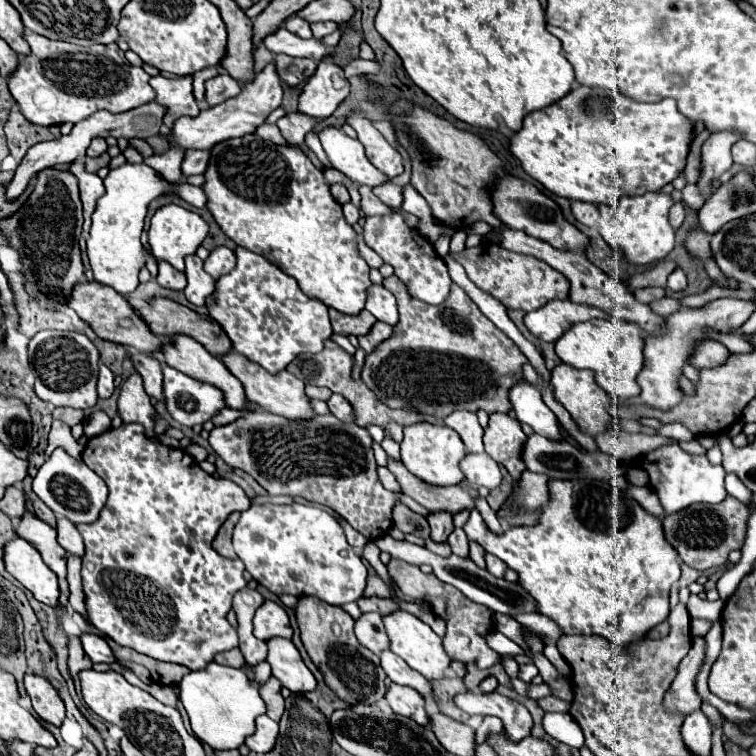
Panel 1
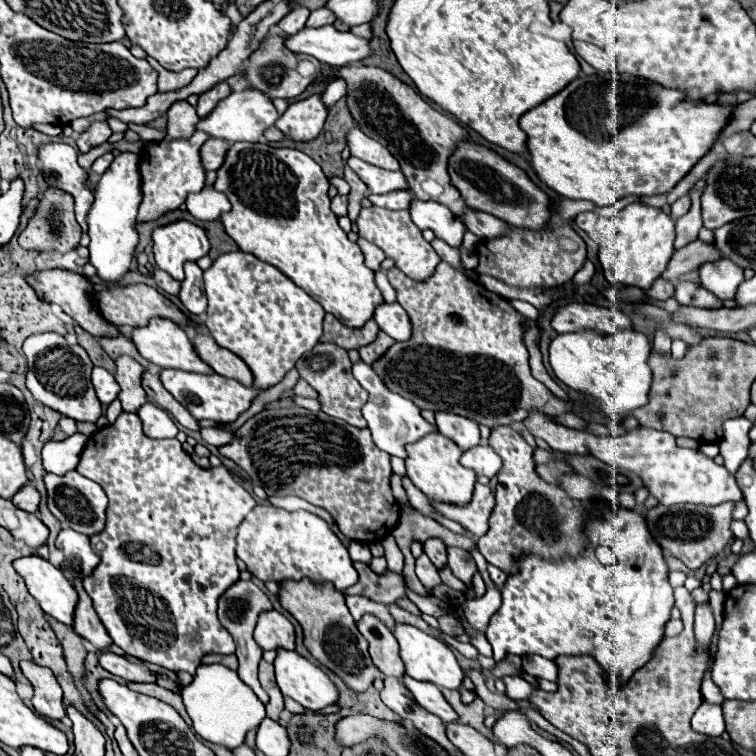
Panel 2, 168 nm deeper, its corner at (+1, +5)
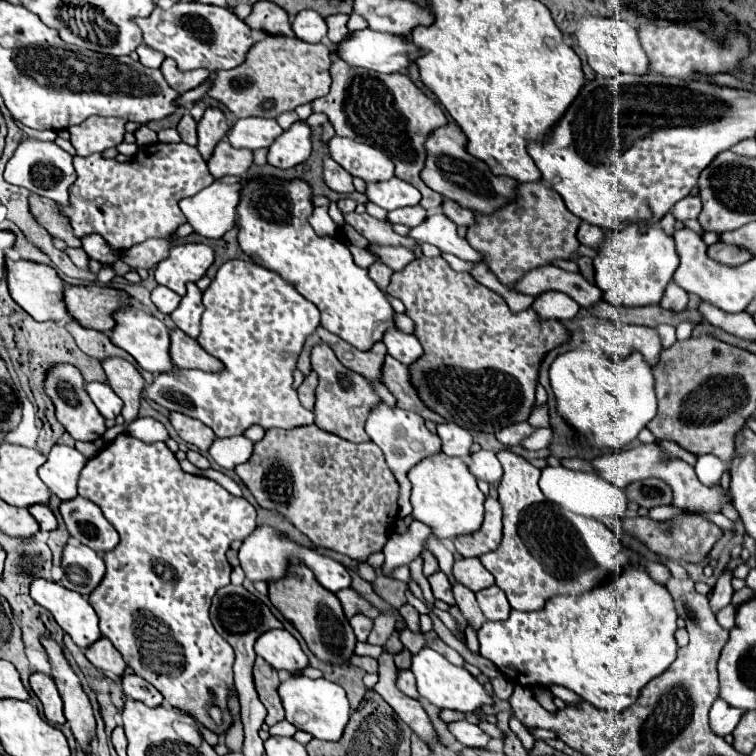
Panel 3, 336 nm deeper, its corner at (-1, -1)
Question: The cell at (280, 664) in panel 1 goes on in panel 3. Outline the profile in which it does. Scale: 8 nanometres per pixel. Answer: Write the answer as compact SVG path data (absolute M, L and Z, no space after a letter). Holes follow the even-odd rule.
M289 676L285 682L279 684L279 696L283 702L283 708L287 712L287 720L295 724L299 730L305 730L321 740L339 740L343 734L343 728L349 720L349 702L345 696L345 690L329 682L325 678L311 680L307 676Z

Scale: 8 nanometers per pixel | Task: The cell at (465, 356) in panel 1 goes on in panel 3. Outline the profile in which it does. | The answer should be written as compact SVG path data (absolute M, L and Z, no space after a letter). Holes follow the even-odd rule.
M423 256L409 262L403 270L391 276L387 292L405 304L405 314L415 322L415 335L423 346L423 356L409 364L409 376L427 408L449 418L449 422L479 432L499 432L505 426L525 422L529 418L535 406L539 364L551 348L567 340L567 330L559 320L545 320L539 324L539 318L531 308L513 314L497 292L479 284L471 274L451 270L441 256Z

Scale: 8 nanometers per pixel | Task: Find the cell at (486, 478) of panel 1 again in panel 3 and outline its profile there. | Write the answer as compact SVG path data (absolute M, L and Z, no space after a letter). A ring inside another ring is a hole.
M481 450L471 454L469 458L469 472L477 478L477 480L485 480L489 484L499 482L503 478L503 466L497 460L495 452L489 450Z

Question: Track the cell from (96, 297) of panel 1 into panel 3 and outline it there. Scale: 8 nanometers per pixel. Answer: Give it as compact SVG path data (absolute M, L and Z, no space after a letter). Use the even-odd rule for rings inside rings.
M7 260L7 280L9 280L9 292L13 300L29 312L35 320L45 322L45 320L55 320L55 322L71 322L75 320L65 304L65 284L51 266L35 264L35 262L11 262Z

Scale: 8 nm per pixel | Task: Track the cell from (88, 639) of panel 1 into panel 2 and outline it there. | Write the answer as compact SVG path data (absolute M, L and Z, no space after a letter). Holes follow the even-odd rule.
M109 650L101 654L99 664L113 676L123 678L125 682L155 682L155 672L149 666L129 662L127 658L121 658Z

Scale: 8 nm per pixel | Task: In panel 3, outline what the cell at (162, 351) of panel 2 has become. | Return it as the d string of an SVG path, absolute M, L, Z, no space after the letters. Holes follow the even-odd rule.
M129 306L123 312L117 312L115 320L117 320L117 326L111 336L113 344L117 344L125 352L129 352L143 370L153 372L153 374L163 374L163 372L175 370L175 364L171 362L171 354L169 354L169 348L171 348L169 328L161 320L147 314L139 306Z

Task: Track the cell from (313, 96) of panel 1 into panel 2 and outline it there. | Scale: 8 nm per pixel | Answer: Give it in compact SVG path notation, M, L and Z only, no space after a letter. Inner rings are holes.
M319 94L309 96L307 100L293 102L283 116L275 122L275 128L279 128L287 138L295 142L309 142L315 140L325 124L327 108L319 100Z

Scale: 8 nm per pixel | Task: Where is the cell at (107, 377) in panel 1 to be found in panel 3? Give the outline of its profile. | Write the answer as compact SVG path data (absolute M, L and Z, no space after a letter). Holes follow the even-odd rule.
M89 382L89 384L87 384L87 392L89 392L91 400L95 402L95 406L99 408L99 412L101 412L105 418L111 418L111 420L113 420L117 414L121 414L123 402L113 394L113 390L111 390L109 384Z

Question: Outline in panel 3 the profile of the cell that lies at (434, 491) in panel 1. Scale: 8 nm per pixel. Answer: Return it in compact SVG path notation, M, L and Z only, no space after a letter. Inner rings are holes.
M487 496L485 498L485 520L483 526L473 532L473 534L465 534L465 536L457 536L453 540L453 546L459 554L463 554L465 558L469 556L481 556L485 552L491 552L499 546L501 542L501 504Z

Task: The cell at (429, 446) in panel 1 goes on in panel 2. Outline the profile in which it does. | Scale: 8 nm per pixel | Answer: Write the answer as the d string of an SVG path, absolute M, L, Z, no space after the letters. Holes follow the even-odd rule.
M431 432L421 440L407 444L407 454L409 454L409 458L405 460L407 476L429 500L443 504L457 504L457 506L469 504L469 498L473 498L477 474L459 464L461 450L457 448L455 442L441 436L439 432Z

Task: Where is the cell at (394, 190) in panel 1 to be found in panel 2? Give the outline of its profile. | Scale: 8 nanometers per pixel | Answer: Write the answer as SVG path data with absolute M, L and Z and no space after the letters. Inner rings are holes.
M397 190L397 192L389 192L389 194L371 194L369 200L373 206L381 206L387 210L407 210L409 204L413 202L415 196L411 196L409 190Z

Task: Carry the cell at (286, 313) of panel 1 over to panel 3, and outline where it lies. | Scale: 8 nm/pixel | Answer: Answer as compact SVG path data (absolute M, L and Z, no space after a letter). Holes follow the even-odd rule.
M229 260L217 270L217 276L203 292L203 306L205 312L201 318L201 334L197 336L197 340L205 351L223 361L225 370L209 374L177 368L169 374L157 374L153 384L145 386L145 396L169 412L177 410L185 416L201 420L219 438L243 434L251 424L285 430L313 424L313 412L301 406L297 392L293 390L293 370L297 366L297 358L303 350L305 340L319 326L319 308L307 298L303 298L279 274L245 260Z

